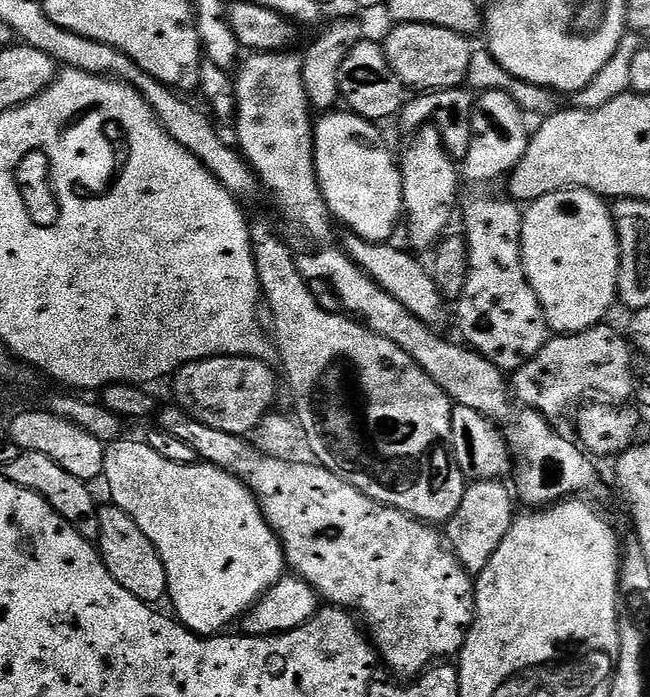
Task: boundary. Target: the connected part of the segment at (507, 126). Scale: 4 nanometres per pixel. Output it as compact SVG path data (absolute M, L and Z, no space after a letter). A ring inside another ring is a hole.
M481 91L472 114L472 145L462 161L463 171L472 180L496 180L507 177L526 154L530 128L524 125L526 112L510 94L502 91Z

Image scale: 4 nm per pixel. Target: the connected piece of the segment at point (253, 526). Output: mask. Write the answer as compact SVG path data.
M121 438L105 447L102 480L103 483L108 483L108 492L112 495L111 503L115 507L122 509L138 526L138 530L142 530L142 534L146 534L146 538L150 538L150 542L155 546L156 552L162 558L162 566L166 570L166 578L168 579L167 599L169 601L172 600L173 610L171 609L171 611L174 613L175 619L179 620L184 627L191 628L193 632L201 636L223 633L227 629L224 628L227 624L233 623L232 625L235 625L243 617L244 613L249 612L285 575L284 547L280 544L279 537L276 536L275 530L268 524L268 520L264 516L264 511L260 509L260 504L257 502L255 494L244 481L239 480L231 472L227 472L223 468L217 468L216 465L207 462L179 464L173 460L162 458L162 454L158 454L146 442L138 444L134 440Z

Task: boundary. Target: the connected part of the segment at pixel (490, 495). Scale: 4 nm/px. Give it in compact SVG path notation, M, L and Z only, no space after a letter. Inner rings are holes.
M477 480L469 483L452 517L446 523L446 540L469 574L478 574L494 558L494 550L502 546L502 538L510 530L514 492L500 480Z

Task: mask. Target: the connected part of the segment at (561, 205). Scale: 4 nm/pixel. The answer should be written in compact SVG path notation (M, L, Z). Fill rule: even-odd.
M565 188L563 192L551 192L542 198L531 201L523 209L523 213L524 221L520 235L520 249L522 250L524 273L538 298L540 308L544 312L544 319L548 321L549 329L556 334L571 334L573 332L584 332L587 328L595 328L607 317L604 315L611 310L612 303L614 305L617 303L620 286L620 240L616 236L616 221L612 218L609 205L601 197L594 195L586 188Z

